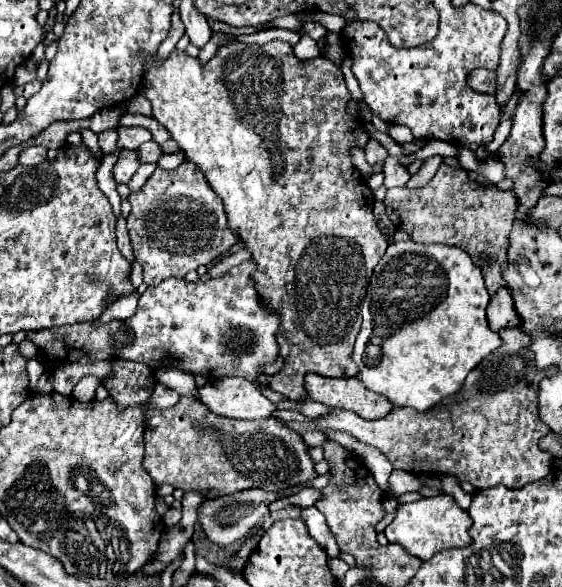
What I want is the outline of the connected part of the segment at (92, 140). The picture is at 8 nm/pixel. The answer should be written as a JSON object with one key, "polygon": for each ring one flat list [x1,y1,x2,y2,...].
{"polygon":[[84,128,84,130,80,130,80,134,82,134,82,142,100,158,100,148,98,148,98,136,90,130,90,128]]}

